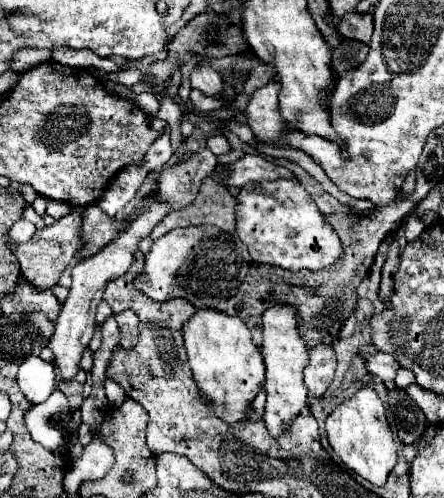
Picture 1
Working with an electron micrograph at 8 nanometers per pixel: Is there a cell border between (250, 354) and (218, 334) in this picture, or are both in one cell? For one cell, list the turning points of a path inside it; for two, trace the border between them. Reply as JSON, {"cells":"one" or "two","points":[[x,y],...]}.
{"cells":"one","points":[[239,351]]}

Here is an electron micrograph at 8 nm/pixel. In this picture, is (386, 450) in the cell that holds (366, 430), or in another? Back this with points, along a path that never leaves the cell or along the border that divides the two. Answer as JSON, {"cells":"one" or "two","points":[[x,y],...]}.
{"cells":"one","points":[[374,441]]}

